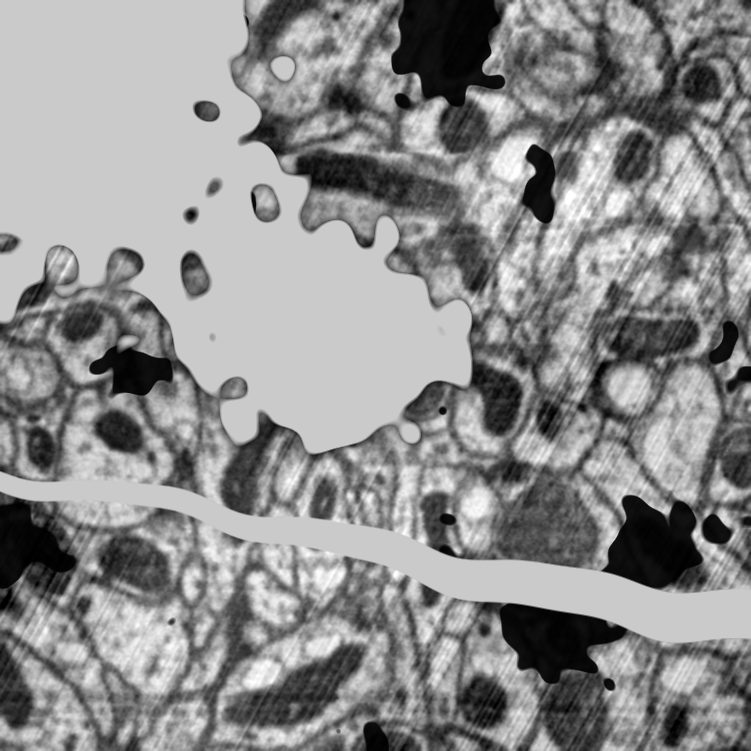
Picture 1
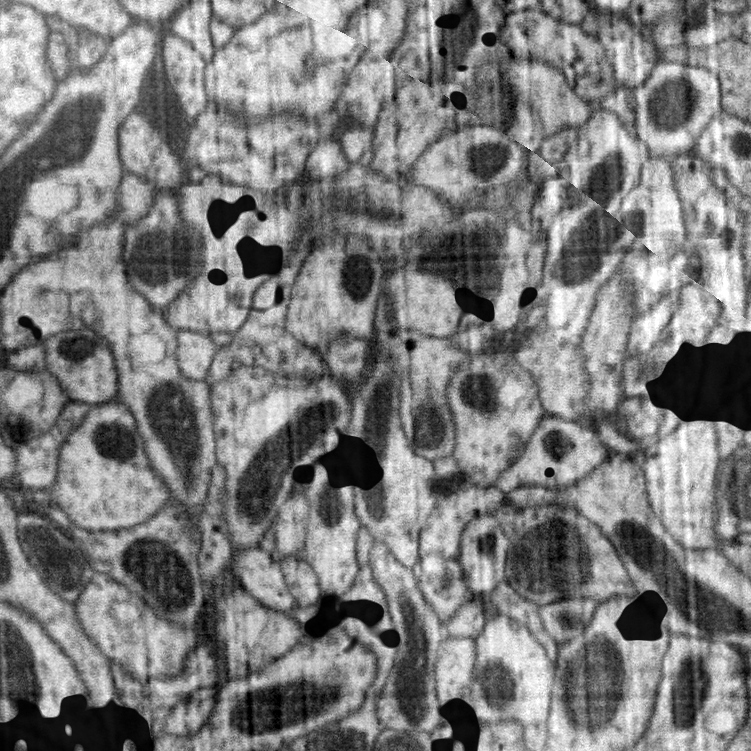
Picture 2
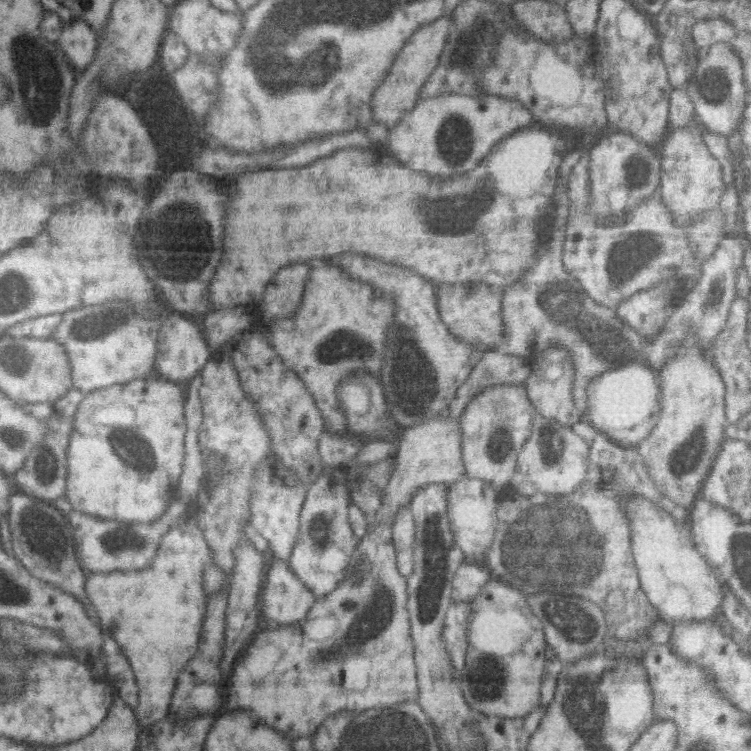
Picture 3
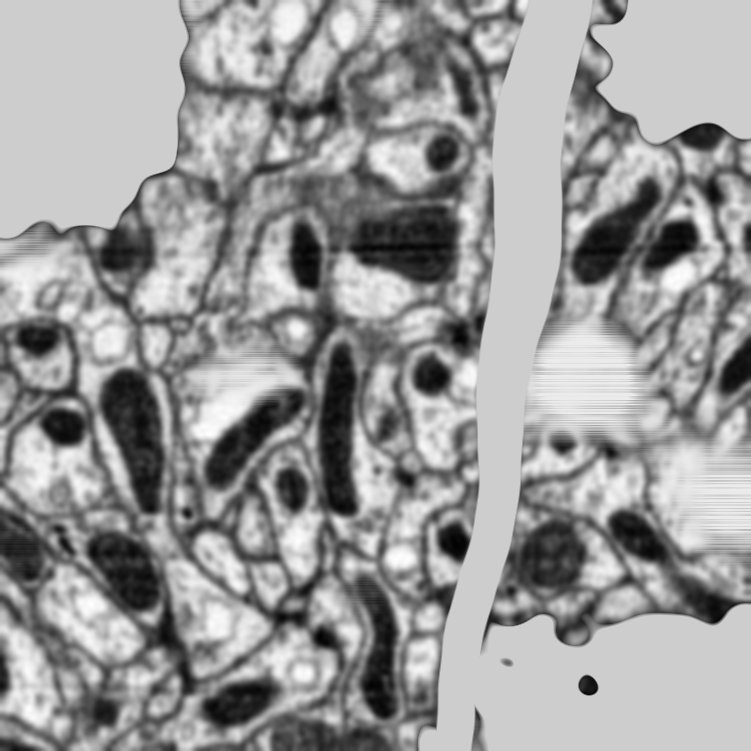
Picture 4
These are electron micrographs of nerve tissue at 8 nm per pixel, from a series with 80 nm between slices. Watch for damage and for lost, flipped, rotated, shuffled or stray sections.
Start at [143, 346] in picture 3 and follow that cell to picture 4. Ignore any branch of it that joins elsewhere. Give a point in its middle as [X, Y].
[41, 351]

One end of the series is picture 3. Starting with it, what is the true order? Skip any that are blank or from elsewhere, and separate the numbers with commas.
3, 1, 2, 4

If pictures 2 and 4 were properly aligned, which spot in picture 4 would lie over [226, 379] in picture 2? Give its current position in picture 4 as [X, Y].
[185, 367]

